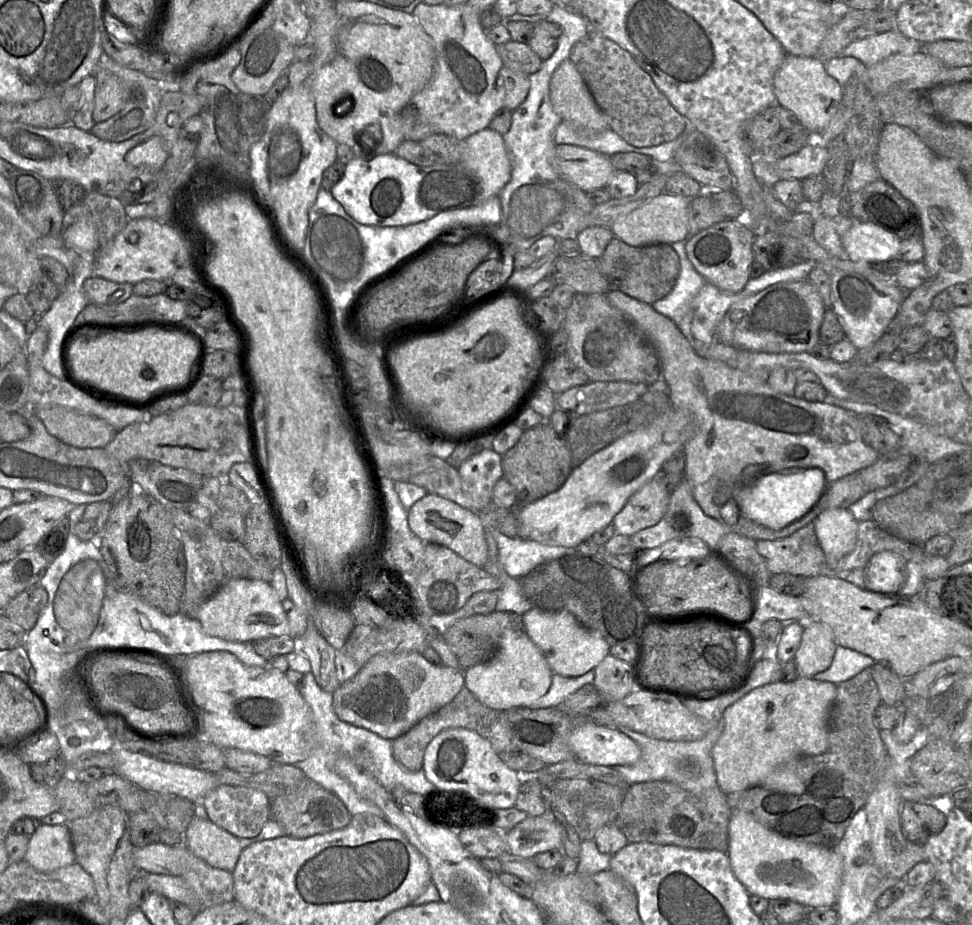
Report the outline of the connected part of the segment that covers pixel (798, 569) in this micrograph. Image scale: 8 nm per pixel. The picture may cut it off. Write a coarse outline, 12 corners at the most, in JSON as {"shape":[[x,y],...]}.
{"shape":[[813,523],[780,540],[756,541],[771,574],[828,575]]}

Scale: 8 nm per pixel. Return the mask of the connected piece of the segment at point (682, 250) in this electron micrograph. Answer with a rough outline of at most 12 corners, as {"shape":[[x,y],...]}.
{"shape":[[683,240],[671,244],[680,258],[672,292],[652,304],[677,325],[707,283],[687,257]]}

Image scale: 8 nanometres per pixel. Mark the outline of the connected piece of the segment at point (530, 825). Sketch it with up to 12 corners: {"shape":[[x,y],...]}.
{"shape":[[528,816],[505,833],[510,853],[562,850],[562,825]]}

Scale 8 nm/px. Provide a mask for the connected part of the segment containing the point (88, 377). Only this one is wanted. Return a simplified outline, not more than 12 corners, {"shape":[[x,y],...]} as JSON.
{"shape":[[178,332],[78,335],[74,376],[147,401],[183,390],[200,354]]}

